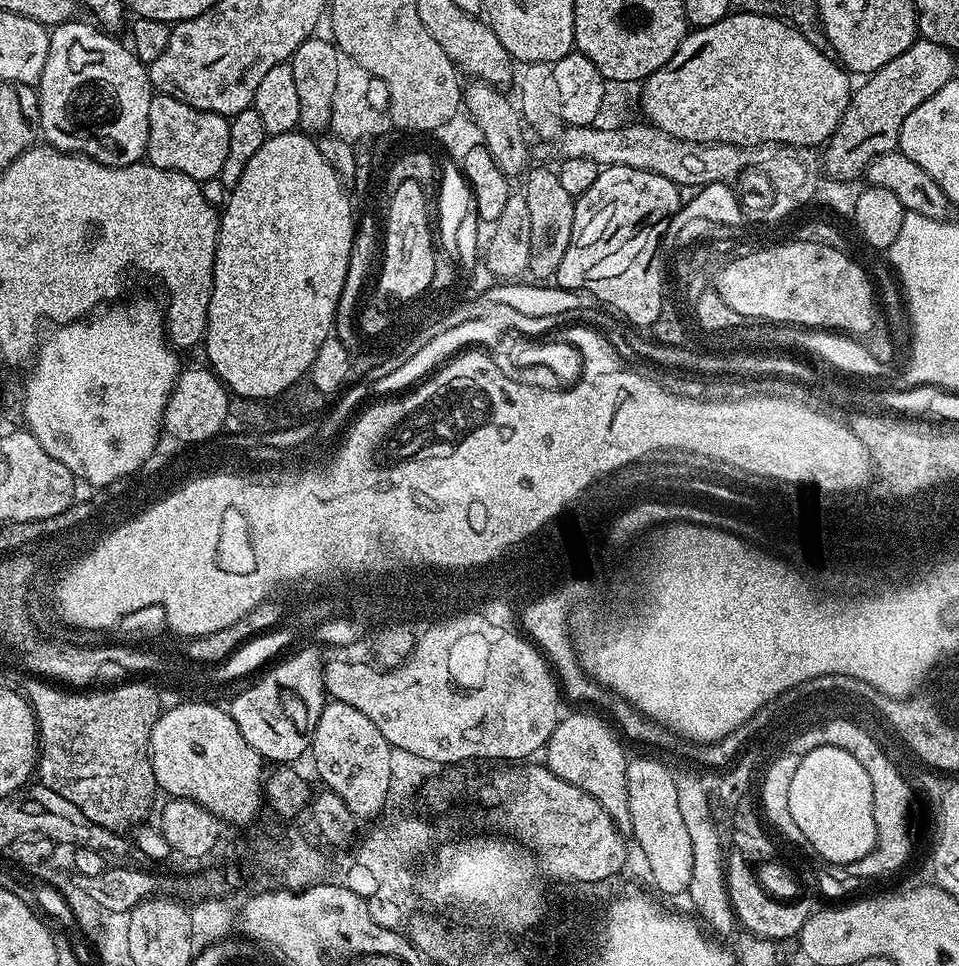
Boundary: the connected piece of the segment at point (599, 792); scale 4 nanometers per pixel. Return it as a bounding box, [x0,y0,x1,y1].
[542,710,631,833]

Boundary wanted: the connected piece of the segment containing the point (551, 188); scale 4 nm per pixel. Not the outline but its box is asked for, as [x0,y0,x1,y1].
[522,167,576,282]

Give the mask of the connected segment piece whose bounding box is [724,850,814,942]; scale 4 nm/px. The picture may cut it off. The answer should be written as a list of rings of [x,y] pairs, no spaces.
[[[737,850],[727,853],[724,866],[724,881],[728,887],[728,897],[732,903],[732,912],[736,915],[739,927],[755,936],[764,937],[773,942],[799,937],[802,926],[812,915],[814,908],[797,898],[791,902],[777,900],[762,888],[757,880],[757,873],[745,855]]]

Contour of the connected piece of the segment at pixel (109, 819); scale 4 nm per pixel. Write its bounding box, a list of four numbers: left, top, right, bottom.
[22,678,162,834]

